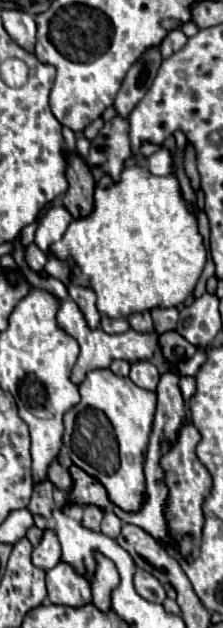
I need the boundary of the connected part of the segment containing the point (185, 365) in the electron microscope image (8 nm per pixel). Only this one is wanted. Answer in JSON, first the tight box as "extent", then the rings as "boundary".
{"extent":[177,352,205,376],"boundary":[[[197,352],[191,360],[183,360],[181,364],[177,364],[177,372],[181,376],[195,376],[199,372],[199,368],[201,368],[203,362],[205,362],[205,354]]]}

